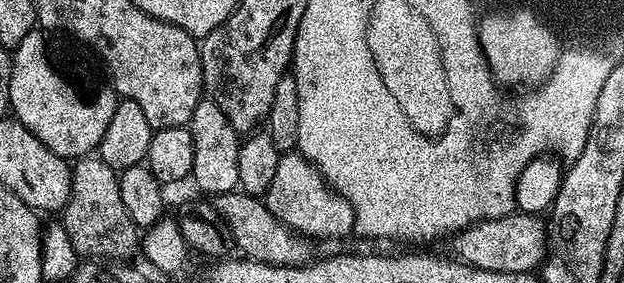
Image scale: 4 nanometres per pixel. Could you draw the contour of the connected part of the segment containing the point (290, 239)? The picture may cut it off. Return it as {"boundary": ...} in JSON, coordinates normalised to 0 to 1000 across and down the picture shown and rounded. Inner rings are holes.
{"boundary":[[[345,682],[340,696],[343,742],[359,774],[375,848],[375,880],[402,922],[431,936],[494,936],[505,919],[505,855],[498,841],[468,816],[436,746],[429,746],[425,707],[401,696],[396,682]]]}

